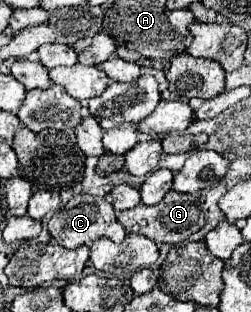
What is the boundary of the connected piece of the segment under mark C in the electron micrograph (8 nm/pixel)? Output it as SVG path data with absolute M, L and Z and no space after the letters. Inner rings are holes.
M80 194L80 196L74 196L70 198L48 222L48 230L52 234L52 238L68 248L68 250L74 250L78 246L90 246L96 238L110 238L112 242L122 242L124 236L126 236L126 230L122 228L122 224L118 224L116 220L116 212L112 208L110 202L106 202L104 198L100 196L88 196L88 194Z

